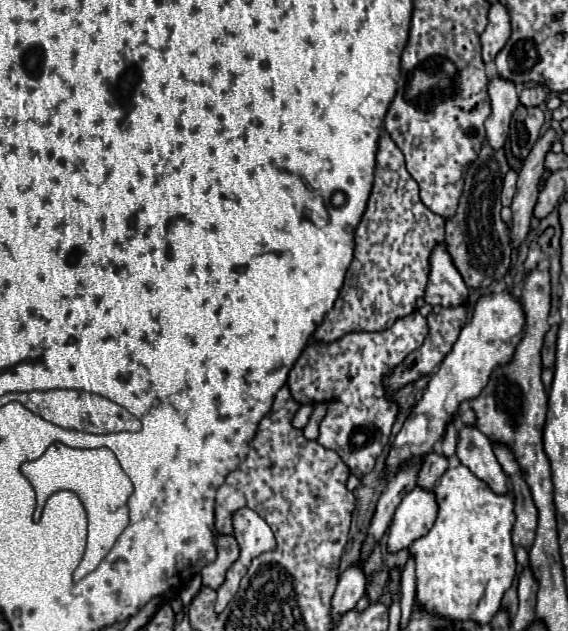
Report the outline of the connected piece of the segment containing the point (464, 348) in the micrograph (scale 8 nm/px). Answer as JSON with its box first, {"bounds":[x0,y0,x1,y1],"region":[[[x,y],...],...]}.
{"bounds":[386,292,524,470],"region":[[[510,292],[480,296],[480,300],[474,306],[472,320],[462,328],[452,350],[444,356],[436,374],[430,378],[426,394],[408,416],[402,430],[398,432],[386,460],[386,470],[400,468],[412,456],[430,454],[434,442],[442,438],[446,424],[458,412],[460,404],[470,398],[476,398],[486,386],[490,372],[498,364],[506,364],[512,358],[518,342],[522,340],[522,334],[524,334],[524,310],[522,302],[516,296],[512,296]]]}

